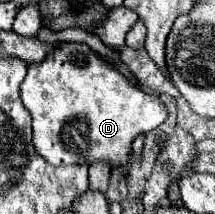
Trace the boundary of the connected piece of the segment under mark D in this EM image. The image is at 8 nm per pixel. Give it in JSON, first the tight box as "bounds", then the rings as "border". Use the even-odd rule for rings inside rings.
{"bounds":[21,43,165,169],"border":[[[61,43],[41,63],[29,65],[27,77],[21,83],[21,99],[33,117],[33,143],[41,157],[51,165],[93,165],[97,161],[109,163],[113,169],[127,169],[131,163],[131,143],[139,135],[157,129],[165,119],[165,107],[133,87],[121,73],[101,61],[87,45]]]}

